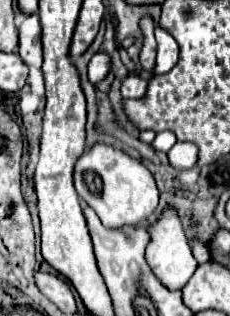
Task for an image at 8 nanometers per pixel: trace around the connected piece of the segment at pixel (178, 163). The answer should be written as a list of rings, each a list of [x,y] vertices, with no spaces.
[[[177,142],[169,152],[167,152],[167,158],[169,158],[169,164],[177,170],[187,170],[187,168],[193,168],[195,166],[195,158],[197,158],[197,150],[189,144],[183,144],[183,142]]]

